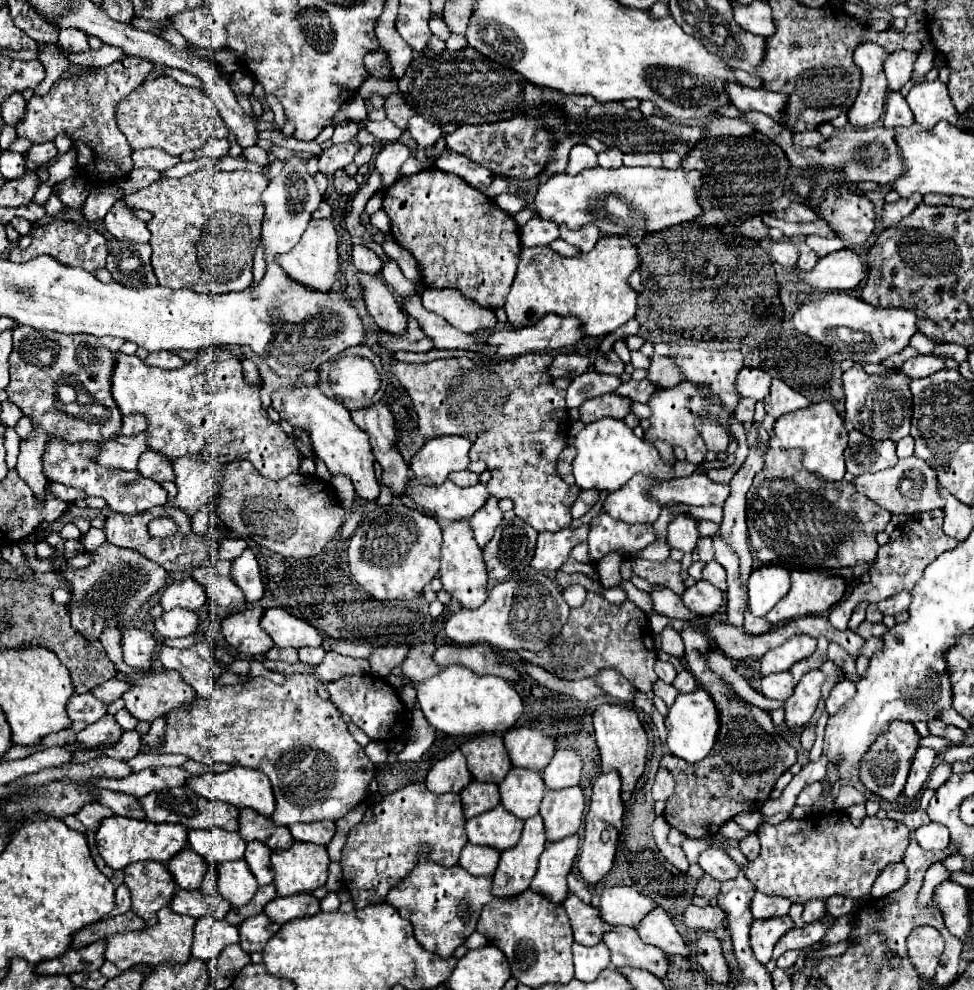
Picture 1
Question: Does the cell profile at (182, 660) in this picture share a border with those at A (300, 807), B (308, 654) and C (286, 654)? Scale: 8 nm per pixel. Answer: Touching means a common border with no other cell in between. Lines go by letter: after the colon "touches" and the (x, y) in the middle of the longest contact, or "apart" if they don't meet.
A: touches (208, 695)
B: apart
C: apart

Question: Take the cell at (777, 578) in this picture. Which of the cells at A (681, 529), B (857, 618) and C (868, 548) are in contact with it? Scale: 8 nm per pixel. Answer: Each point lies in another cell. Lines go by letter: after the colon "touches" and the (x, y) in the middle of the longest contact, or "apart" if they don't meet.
A: apart
B: apart
C: touches (776, 564)

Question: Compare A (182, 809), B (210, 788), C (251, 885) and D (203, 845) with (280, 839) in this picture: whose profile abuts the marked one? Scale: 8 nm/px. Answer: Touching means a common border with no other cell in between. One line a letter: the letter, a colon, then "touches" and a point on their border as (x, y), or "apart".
A: touches (237, 820)
B: touches (255, 811)
C: apart
D: touches (241, 836)

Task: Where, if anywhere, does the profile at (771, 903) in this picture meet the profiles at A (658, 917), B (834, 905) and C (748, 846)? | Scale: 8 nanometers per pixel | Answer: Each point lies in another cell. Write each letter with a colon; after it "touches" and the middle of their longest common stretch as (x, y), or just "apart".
A: apart
B: apart
C: apart

